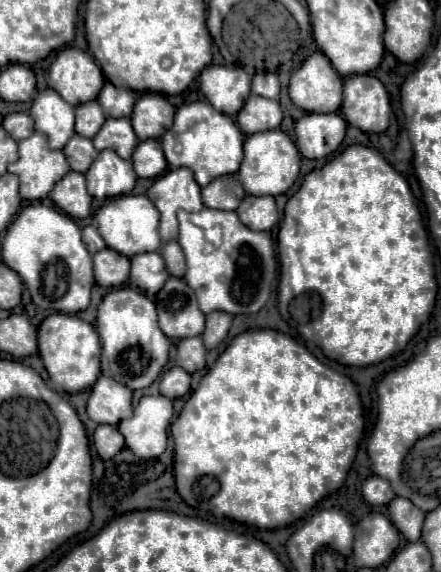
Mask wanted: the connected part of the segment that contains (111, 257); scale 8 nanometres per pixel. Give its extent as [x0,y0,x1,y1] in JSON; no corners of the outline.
[94,249,130,287]

